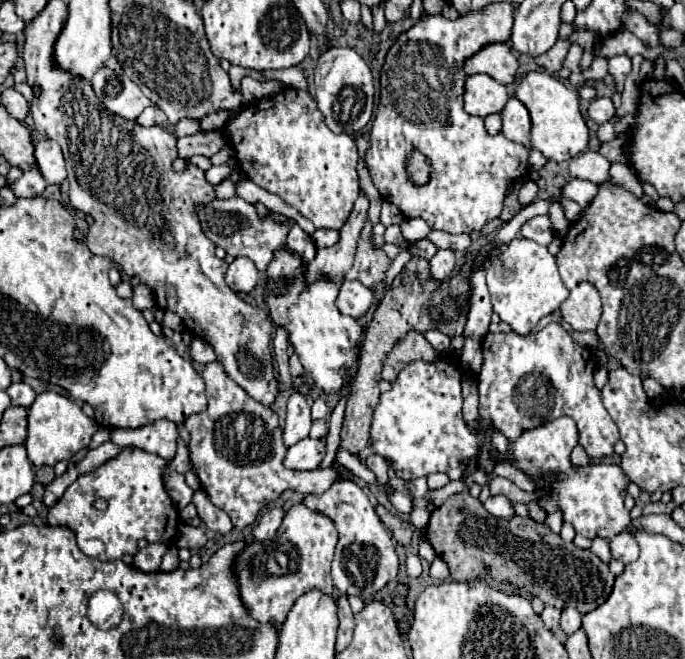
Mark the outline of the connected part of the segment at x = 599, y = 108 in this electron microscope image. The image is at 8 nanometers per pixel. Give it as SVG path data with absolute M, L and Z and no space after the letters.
M597 98L597 100L591 100L587 112L595 124L603 124L615 116L615 106L611 98Z

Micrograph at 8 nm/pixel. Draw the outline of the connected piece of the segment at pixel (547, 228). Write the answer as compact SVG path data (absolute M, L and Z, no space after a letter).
M535 216L533 220L525 222L521 228L521 236L535 240L537 244L549 246L553 240L553 224L549 216Z

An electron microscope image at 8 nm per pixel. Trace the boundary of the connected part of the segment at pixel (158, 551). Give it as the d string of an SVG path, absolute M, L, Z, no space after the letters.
M153 542L153 544L145 546L143 550L139 550L139 552L135 554L135 566L137 566L139 570L143 570L143 572L157 572L167 550L169 550L169 544Z

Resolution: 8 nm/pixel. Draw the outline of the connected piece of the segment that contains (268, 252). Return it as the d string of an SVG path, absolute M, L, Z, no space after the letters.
M233 196L229 200L213 200L207 206L199 208L199 220L203 226L205 236L213 240L217 246L225 248L231 256L247 256L255 262L259 272L265 272L269 262L273 260L273 252L277 252L281 246L285 246L287 234L291 230L285 222L275 222L273 212L269 212L265 218L259 218L255 204L245 202L239 196Z

